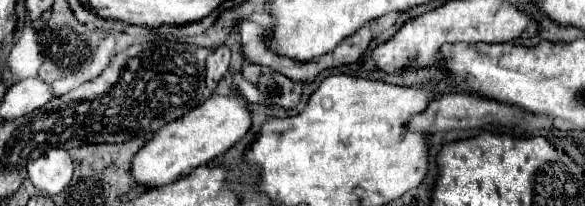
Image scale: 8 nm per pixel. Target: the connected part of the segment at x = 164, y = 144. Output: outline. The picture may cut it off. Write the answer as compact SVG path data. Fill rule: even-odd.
M230 92L226 96L212 94L206 102L192 108L188 114L166 124L166 128L158 130L140 148L140 152L132 160L132 176L136 182L144 186L164 186L176 182L186 174L190 174L194 168L230 150L238 140L242 140L242 136L250 130L250 126L252 126L250 108L240 94L236 92Z

